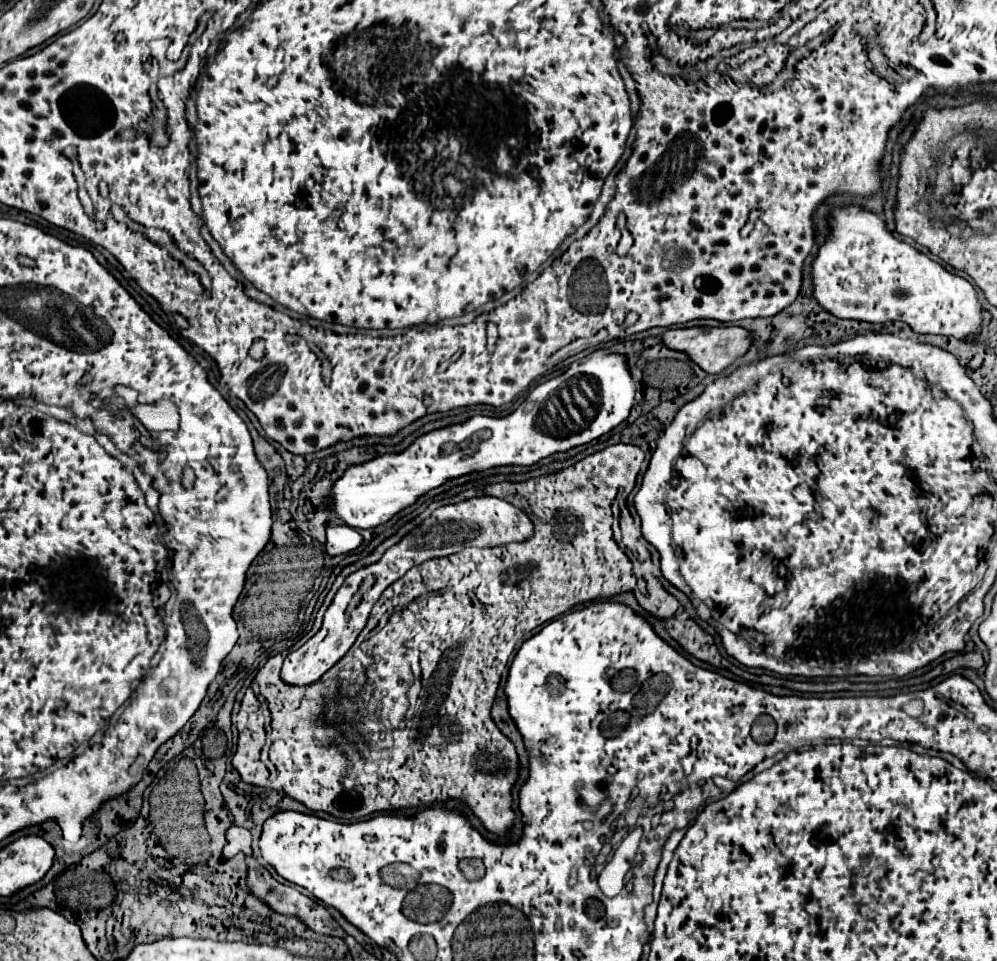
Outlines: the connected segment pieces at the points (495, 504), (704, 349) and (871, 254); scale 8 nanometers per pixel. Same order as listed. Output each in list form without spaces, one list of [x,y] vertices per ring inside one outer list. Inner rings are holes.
[[[483,495],[483,497],[473,497],[455,505],[443,505],[435,509],[435,513],[429,519],[425,519],[419,527],[407,533],[397,545],[389,547],[377,563],[361,567],[345,579],[335,599],[331,601],[329,609],[325,611],[321,629],[303,647],[299,647],[297,651],[285,657],[281,669],[283,681],[289,685],[309,685],[317,681],[327,669],[331,669],[355,643],[357,635],[367,623],[371,607],[381,597],[381,593],[393,581],[403,577],[411,567],[421,565],[423,561],[435,557],[453,555],[465,547],[493,547],[511,541],[525,541],[531,533],[533,533],[531,519],[521,509],[497,497]],[[433,521],[435,521],[435,531],[433,531]]]
[[[729,325],[729,327],[683,327],[683,329],[669,329],[663,333],[663,341],[667,347],[677,349],[677,351],[685,351],[689,353],[689,357],[703,367],[707,373],[721,373],[723,369],[727,369],[733,361],[737,361],[739,357],[743,357],[751,343],[753,343],[753,333],[737,327],[737,325]]]
[[[855,205],[833,211],[831,237],[813,261],[813,283],[819,305],[841,319],[903,321],[915,333],[939,333],[959,339],[979,333],[981,305],[973,285],[943,263],[895,239],[877,215]]]

